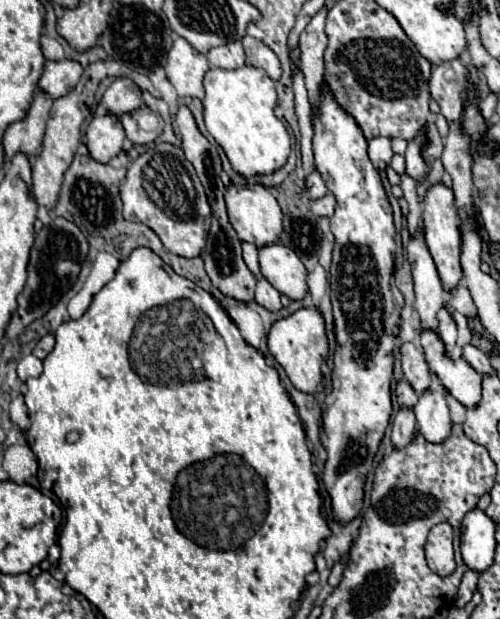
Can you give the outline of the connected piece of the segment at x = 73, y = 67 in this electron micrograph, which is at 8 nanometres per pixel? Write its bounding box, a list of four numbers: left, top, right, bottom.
[38,60,82,98]

